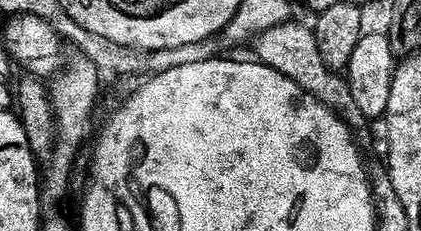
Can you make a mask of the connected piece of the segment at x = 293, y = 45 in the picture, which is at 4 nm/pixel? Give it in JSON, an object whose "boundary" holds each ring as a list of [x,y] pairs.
{"boundary":[[[288,20],[263,29],[253,42],[255,58],[262,64],[280,71],[286,77],[297,83],[302,90],[308,91],[318,101],[324,103],[334,111],[355,132],[355,141],[359,149],[366,151],[372,143],[372,135],[368,129],[369,118],[366,118],[362,110],[357,106],[353,96],[350,94],[349,85],[345,78],[337,71],[328,68],[320,55],[319,47],[316,46],[316,39],[313,30],[309,26],[302,26],[294,23],[295,20]]]}

